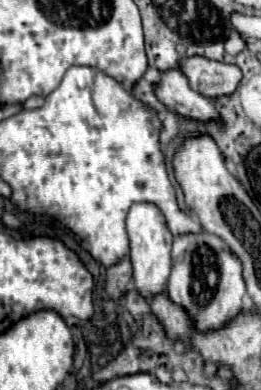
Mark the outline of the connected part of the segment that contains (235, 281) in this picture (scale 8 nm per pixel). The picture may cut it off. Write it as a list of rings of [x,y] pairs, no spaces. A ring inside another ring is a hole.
[[[209,232],[179,234],[173,238],[171,260],[173,268],[167,282],[167,294],[195,318],[199,330],[221,328],[243,310],[245,282],[241,276],[241,262],[219,236]]]

